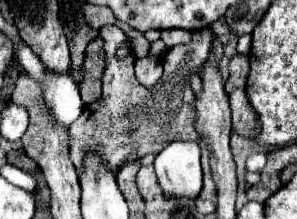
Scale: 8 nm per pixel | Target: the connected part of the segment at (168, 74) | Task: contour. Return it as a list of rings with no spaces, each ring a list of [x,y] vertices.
[[[106,25],[100,29],[100,37],[104,39],[106,49],[106,89],[102,99],[84,107],[78,121],[70,127],[70,159],[80,167],[82,153],[86,149],[98,151],[114,171],[124,161],[132,161],[136,157],[144,157],[148,153],[160,153],[172,141],[196,141],[198,133],[194,129],[196,109],[194,109],[194,93],[190,87],[190,75],[198,73],[198,67],[204,67],[204,61],[210,55],[214,31],[200,29],[192,33],[192,41],[185,45],[177,45],[164,56],[164,73],[156,83],[154,91],[138,87],[134,77],[134,57],[128,61],[116,59],[116,49],[122,41],[128,41],[126,35],[116,25]]]

